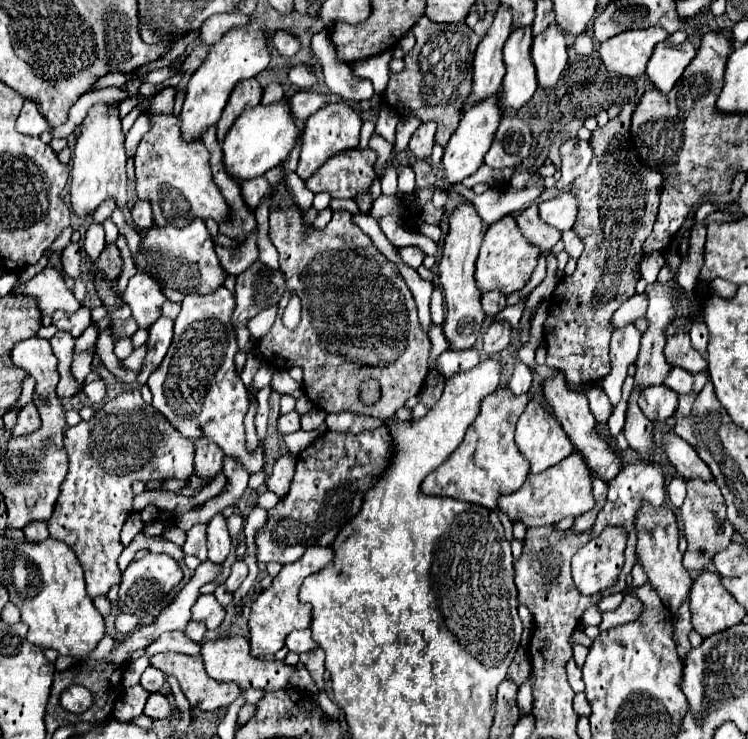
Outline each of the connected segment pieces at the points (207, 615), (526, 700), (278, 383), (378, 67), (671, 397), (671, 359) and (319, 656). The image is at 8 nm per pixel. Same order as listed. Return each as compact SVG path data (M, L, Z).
M202 594L196 600L196 604L192 606L192 618L194 620L204 620L210 630L214 630L222 624L224 614L226 614L226 610L218 604L214 594Z
M526 680L526 682L518 688L516 704L518 704L520 716L526 716L526 714L532 710L532 684L530 684L530 680Z
M286 370L276 372L276 376L274 376L272 382L270 382L270 388L282 394L292 394L294 398L300 398L300 396L304 394L304 392L302 392L302 384L294 382Z
M386 50L386 52L380 52L378 56L370 56L366 60L358 60L354 64L350 64L354 78L370 80L374 84L376 94L380 96L382 90L386 90L386 84L390 78L392 54L394 54L394 50Z
M662 384L648 386L642 392L638 404L648 420L652 420L652 422L654 420L668 420L674 416L676 408L678 408L678 396Z
M672 334L672 336L668 336L664 356L666 356L666 362L670 366L680 366L680 368L688 370L690 374L696 374L696 372L706 368L704 356L698 350L692 348L688 334Z
M316 648L312 652L306 652L306 654L300 654L300 662L306 666L306 670L310 672L312 680L316 682L316 686L320 690L324 690L324 652L322 648Z

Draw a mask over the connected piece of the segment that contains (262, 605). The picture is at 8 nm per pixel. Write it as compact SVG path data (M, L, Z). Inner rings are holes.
M310 546L304 556L292 564L282 566L280 574L272 580L272 584L258 594L258 598L250 606L250 616L248 616L248 630L250 630L250 654L252 656L266 656L266 654L276 654L282 646L286 636L292 630L302 630L310 628L312 620L312 607L302 604L298 598L302 580L324 566L332 562L332 548L326 546Z

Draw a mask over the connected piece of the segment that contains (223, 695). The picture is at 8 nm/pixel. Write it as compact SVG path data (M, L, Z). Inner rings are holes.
M164 652L152 656L150 666L162 670L166 676L174 676L190 706L198 710L216 710L228 706L242 692L236 684L214 682L206 674L200 656Z

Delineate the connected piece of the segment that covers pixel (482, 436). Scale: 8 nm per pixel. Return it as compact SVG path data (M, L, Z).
M498 388L494 394L486 396L478 418L466 432L464 442L446 458L446 462L442 462L434 472L426 476L426 480L422 482L422 492L432 496L458 498L496 510L498 496L520 488L530 472L526 458L514 444L514 428L526 404L528 394L516 396L508 388Z

